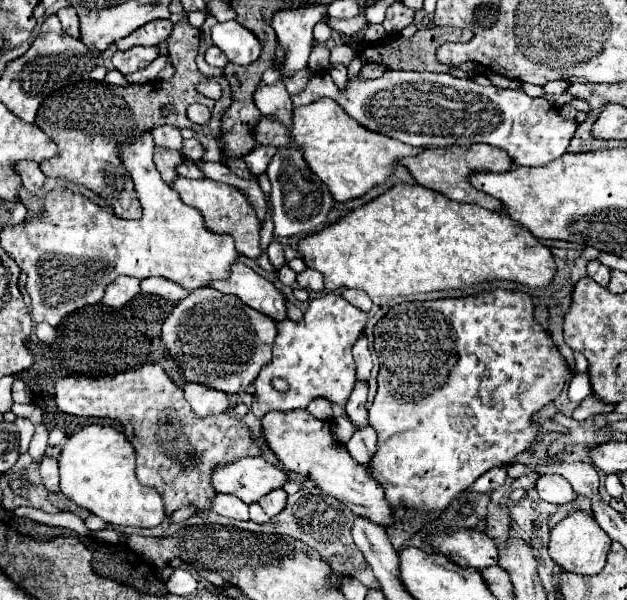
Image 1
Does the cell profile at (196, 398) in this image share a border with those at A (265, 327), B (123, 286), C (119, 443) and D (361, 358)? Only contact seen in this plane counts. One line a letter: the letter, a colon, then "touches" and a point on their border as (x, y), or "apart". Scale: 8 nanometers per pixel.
A: touches (208, 386)
B: apart
C: apart
D: apart

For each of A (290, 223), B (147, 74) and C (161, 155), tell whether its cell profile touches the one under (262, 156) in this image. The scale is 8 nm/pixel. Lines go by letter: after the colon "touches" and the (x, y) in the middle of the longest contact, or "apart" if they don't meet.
A: touches (270, 161)
B: apart
C: apart

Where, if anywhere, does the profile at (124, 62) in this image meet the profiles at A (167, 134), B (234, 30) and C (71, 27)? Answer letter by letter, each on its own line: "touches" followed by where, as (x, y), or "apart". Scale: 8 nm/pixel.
A: apart
B: apart
C: apart

